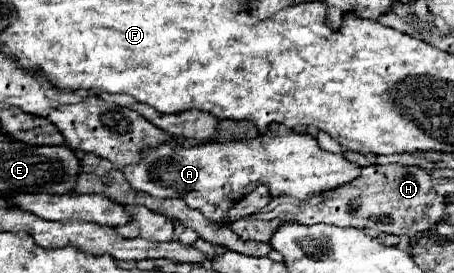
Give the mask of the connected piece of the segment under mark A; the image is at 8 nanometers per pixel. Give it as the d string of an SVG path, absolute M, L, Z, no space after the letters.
M271 128L267 136L261 134L259 138L251 142L235 140L231 144L203 144L203 146L193 146L193 148L185 148L179 142L161 144L159 148L143 150L141 164L125 168L125 178L135 190L147 192L157 198L183 198L187 206L201 210L203 216L211 222L225 222L227 210L233 206L231 196L245 196L259 184L265 184L273 196L287 194L297 200L309 200L311 196L319 196L323 192L329 192L333 188L353 182L355 178L359 178L359 174L361 174L361 168L349 162L343 154L325 152L323 148L319 148L317 138L313 138L311 134L299 134L289 128Z

